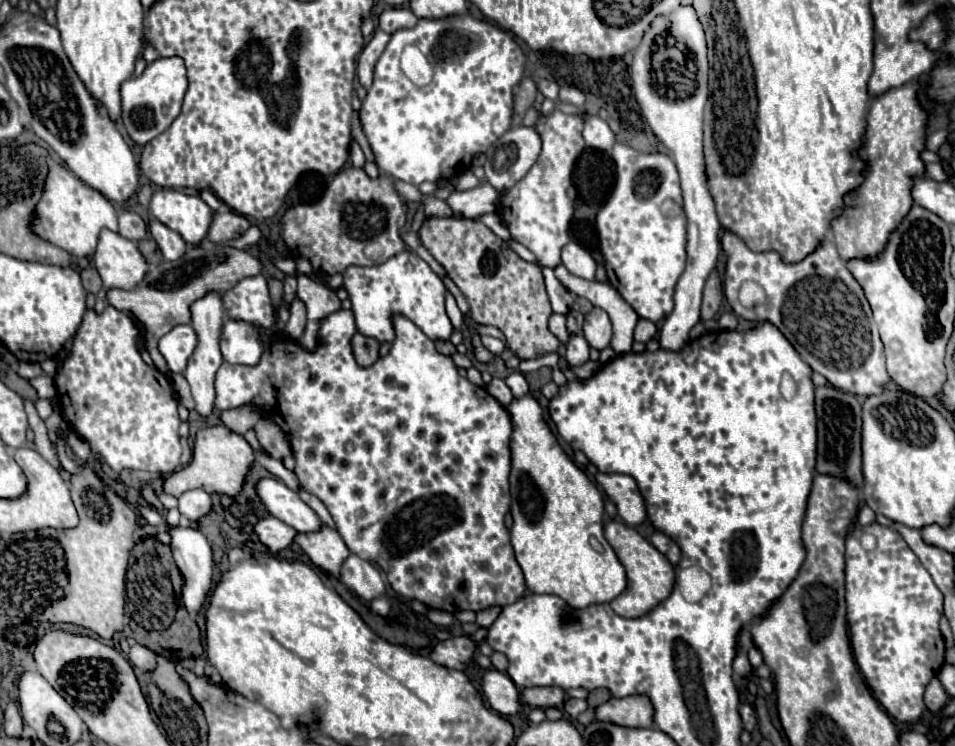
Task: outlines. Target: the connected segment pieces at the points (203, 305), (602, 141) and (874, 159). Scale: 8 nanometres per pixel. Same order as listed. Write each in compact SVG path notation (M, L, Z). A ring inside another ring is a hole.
M209 293L203 299L195 301L191 305L191 315L193 315L193 329L199 337L199 345L195 349L195 353L191 355L187 369L185 369L185 379L191 387L193 399L195 399L195 409L201 417L209 417L215 409L215 373L219 369L219 365L223 363L223 355L219 349L219 341L221 341L221 331L223 331L223 323L225 323L225 309L223 309L223 301L219 295Z
M589 117L585 121L583 139L585 139L587 147L593 147L593 149L599 149L599 151L605 151L605 153L609 153L613 143L615 143L613 131L609 129L607 121L603 121L601 117Z
M909 81L901 87L889 89L883 95L877 95L875 99L871 99L871 107L869 107L869 113L867 113L865 147L859 151L859 155L869 161L869 173L865 177L865 183L857 189L857 193L845 199L845 213L831 221L833 239L835 239L835 245L837 245L839 257L843 261L873 259L873 257L881 255L883 249L887 247L887 241L889 241L891 233L899 227L899 221L903 221L903 217L913 207L911 189L915 185L915 179L917 177L927 177L921 153L925 151L929 115L923 109L923 105L919 103L917 97L919 97L919 81Z

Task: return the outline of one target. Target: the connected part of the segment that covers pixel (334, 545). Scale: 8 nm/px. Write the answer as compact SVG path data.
M323 527L317 533L297 533L295 541L309 555L315 567L329 573L331 577L341 577L341 565L351 555L345 541L331 527Z

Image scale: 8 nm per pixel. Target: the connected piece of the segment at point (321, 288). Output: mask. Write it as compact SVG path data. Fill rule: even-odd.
M301 275L301 277L297 277L297 281L299 281L297 297L305 303L305 307L309 311L309 323L305 327L305 335L303 337L305 339L315 339L315 335L317 335L317 331L321 327L321 321L325 317L329 317L331 313L339 311L341 309L341 301L339 301L339 297L335 295L333 289L329 289L321 281L315 281L313 277Z

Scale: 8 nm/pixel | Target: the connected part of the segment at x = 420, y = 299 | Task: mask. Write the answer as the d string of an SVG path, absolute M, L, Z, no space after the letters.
M403 251L375 267L349 267L343 273L343 287L353 303L353 315L357 331L365 337L373 337L379 343L393 341L393 327L387 313L403 313L409 317L431 341L447 341L453 333L453 325L445 311L445 293L441 277L415 253Z

